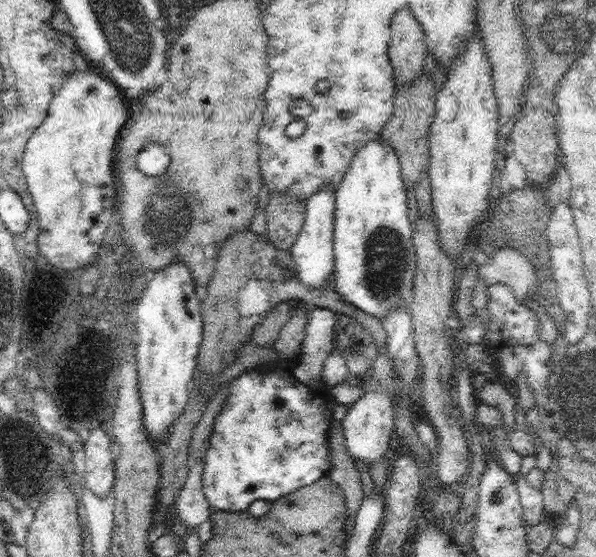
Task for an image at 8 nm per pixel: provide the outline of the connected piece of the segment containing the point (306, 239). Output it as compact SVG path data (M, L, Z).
M324 185L318 188L314 195L308 197L304 226L290 251L294 256L297 280L314 287L314 289L325 288L325 281L334 270L333 230L336 189L336 185Z

